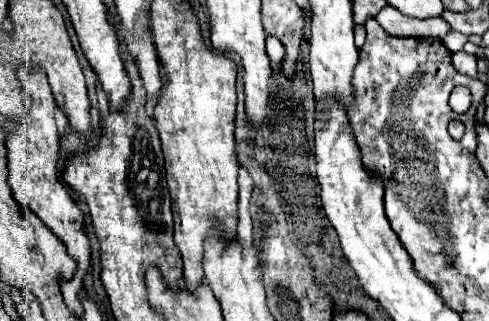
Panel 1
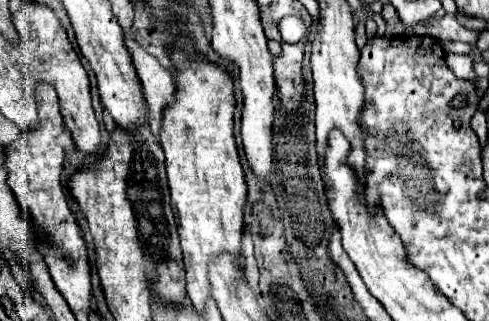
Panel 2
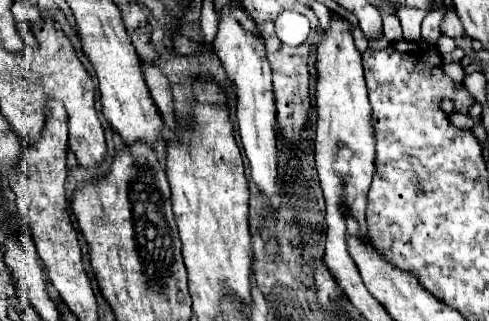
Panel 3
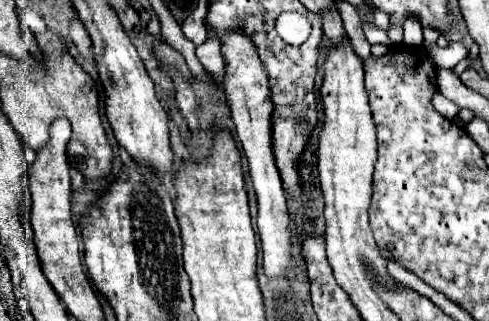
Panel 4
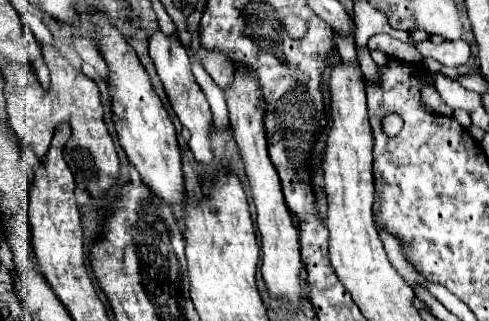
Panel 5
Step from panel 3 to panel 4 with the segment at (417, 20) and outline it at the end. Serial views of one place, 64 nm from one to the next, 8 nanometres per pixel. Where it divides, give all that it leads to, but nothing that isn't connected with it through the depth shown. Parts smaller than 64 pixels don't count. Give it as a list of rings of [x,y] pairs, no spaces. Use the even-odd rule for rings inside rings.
[[[406,20],[403,26],[403,42],[406,46],[420,46],[424,42],[422,26],[418,24],[418,20]]]

